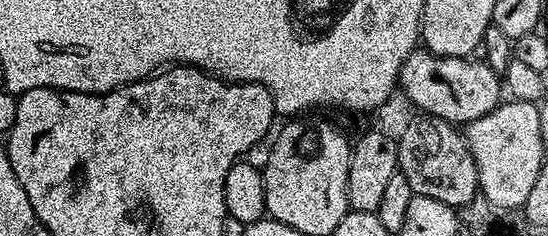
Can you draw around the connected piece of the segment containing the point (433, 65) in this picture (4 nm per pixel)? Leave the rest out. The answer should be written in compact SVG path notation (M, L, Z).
M425 47L415 48L414 52L404 59L402 69L398 72L397 84L400 86L400 93L402 89L403 95L418 108L415 110L449 121L455 127L465 127L471 121L480 119L480 115L488 115L488 111L492 111L504 97L504 85L499 74L493 73L485 60L474 60L470 57L438 57Z

